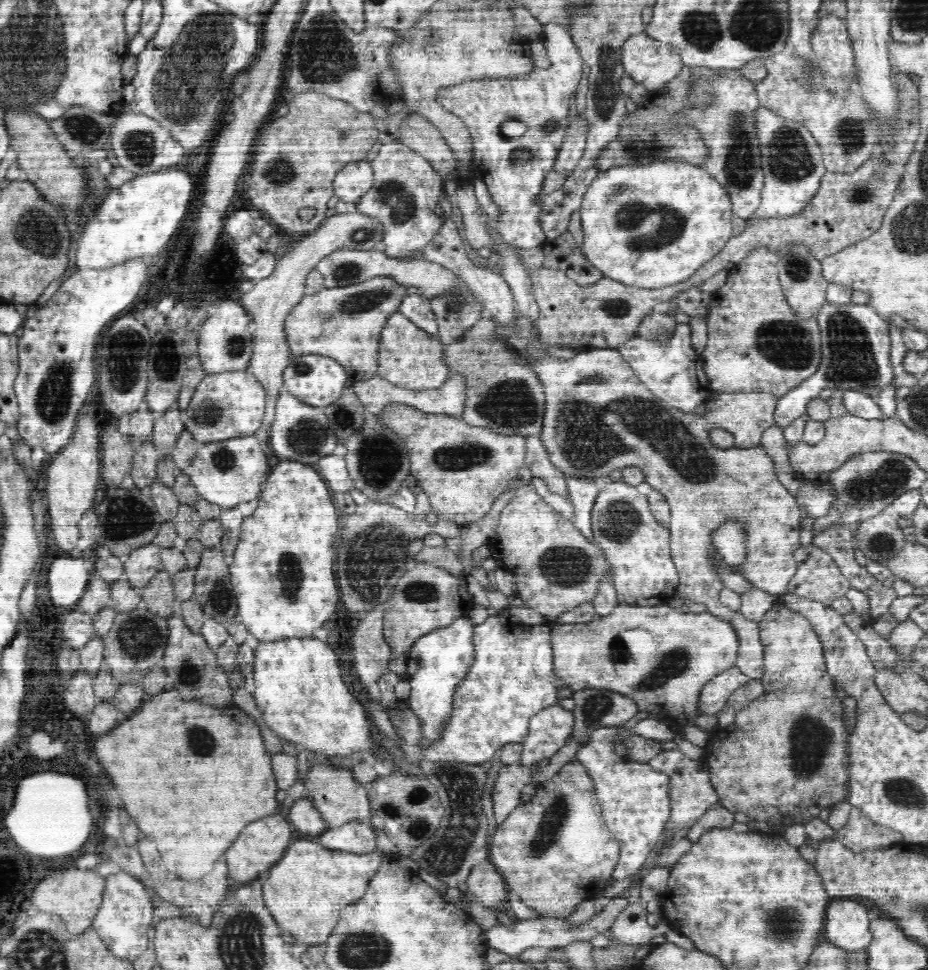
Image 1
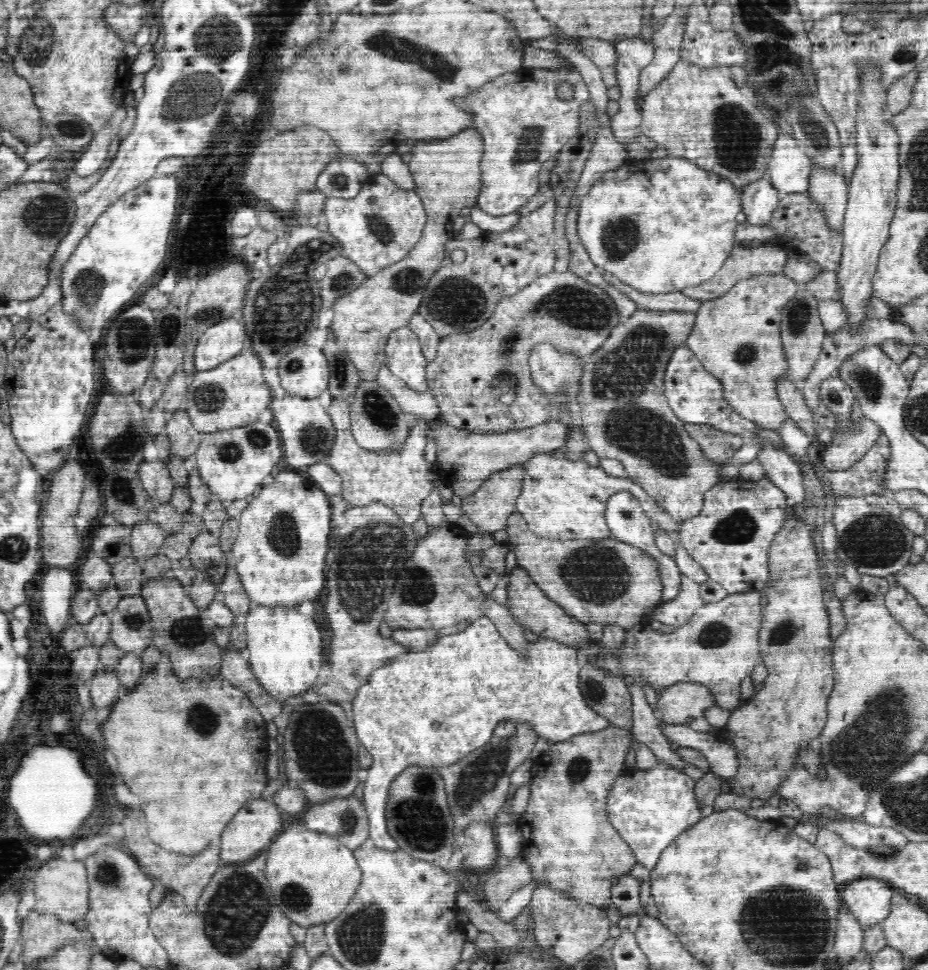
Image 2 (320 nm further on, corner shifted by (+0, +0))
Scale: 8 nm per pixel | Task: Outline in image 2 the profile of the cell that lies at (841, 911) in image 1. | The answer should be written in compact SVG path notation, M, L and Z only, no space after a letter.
M858 879L839 891L845 910L856 918L864 929L881 924L889 915L893 888L880 879Z

